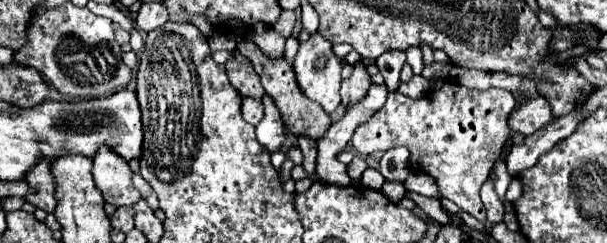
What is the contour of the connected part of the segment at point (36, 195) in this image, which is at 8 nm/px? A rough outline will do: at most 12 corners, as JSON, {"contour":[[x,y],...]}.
{"contour":[[38,161],[24,181],[26,201],[52,213],[56,207],[50,163]]}

